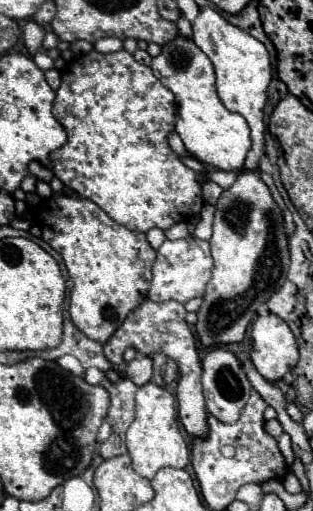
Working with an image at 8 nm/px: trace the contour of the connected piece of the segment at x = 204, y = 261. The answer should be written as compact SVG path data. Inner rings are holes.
M187 236L181 240L165 240L157 250L157 258L153 262L153 280L149 288L149 298L155 302L177 300L181 304L189 302L191 298L201 298L211 278L211 270L213 270L213 258L209 242L199 240L195 236Z

